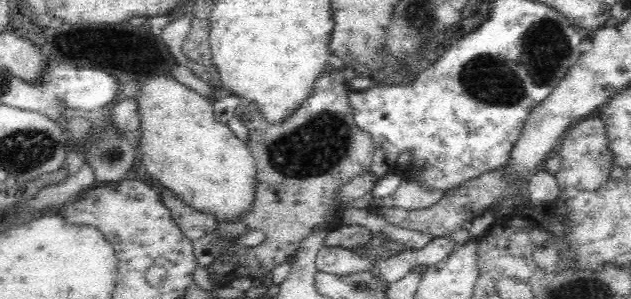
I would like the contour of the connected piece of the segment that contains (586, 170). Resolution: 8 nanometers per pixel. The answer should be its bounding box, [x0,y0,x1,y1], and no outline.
[555,118,613,189]

